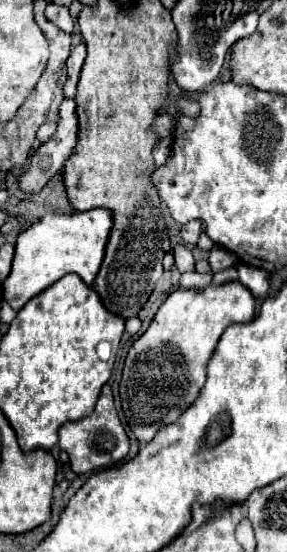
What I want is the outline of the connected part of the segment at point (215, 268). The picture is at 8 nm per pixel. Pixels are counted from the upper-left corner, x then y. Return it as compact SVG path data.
M216 244L212 246L210 256L208 256L208 264L210 264L212 272L220 272L220 270L232 266L232 264L236 264L236 260L238 260L238 258L236 258L232 252L228 252L228 250L224 250L224 248L216 246Z

